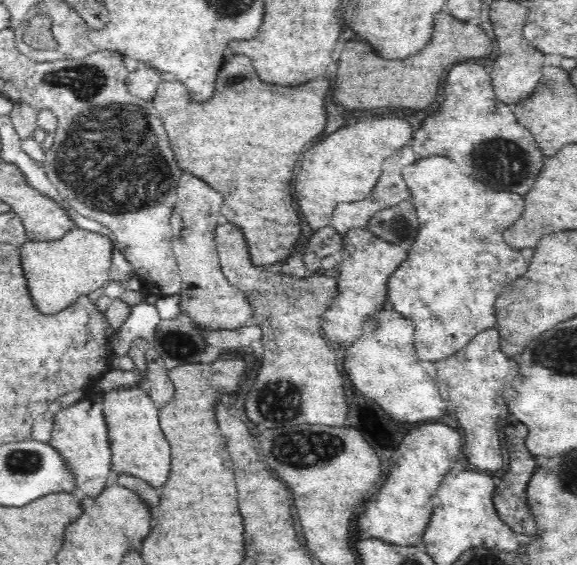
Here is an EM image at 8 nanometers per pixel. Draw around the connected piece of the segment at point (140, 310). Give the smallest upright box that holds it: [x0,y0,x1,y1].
[110,301,160,355]

